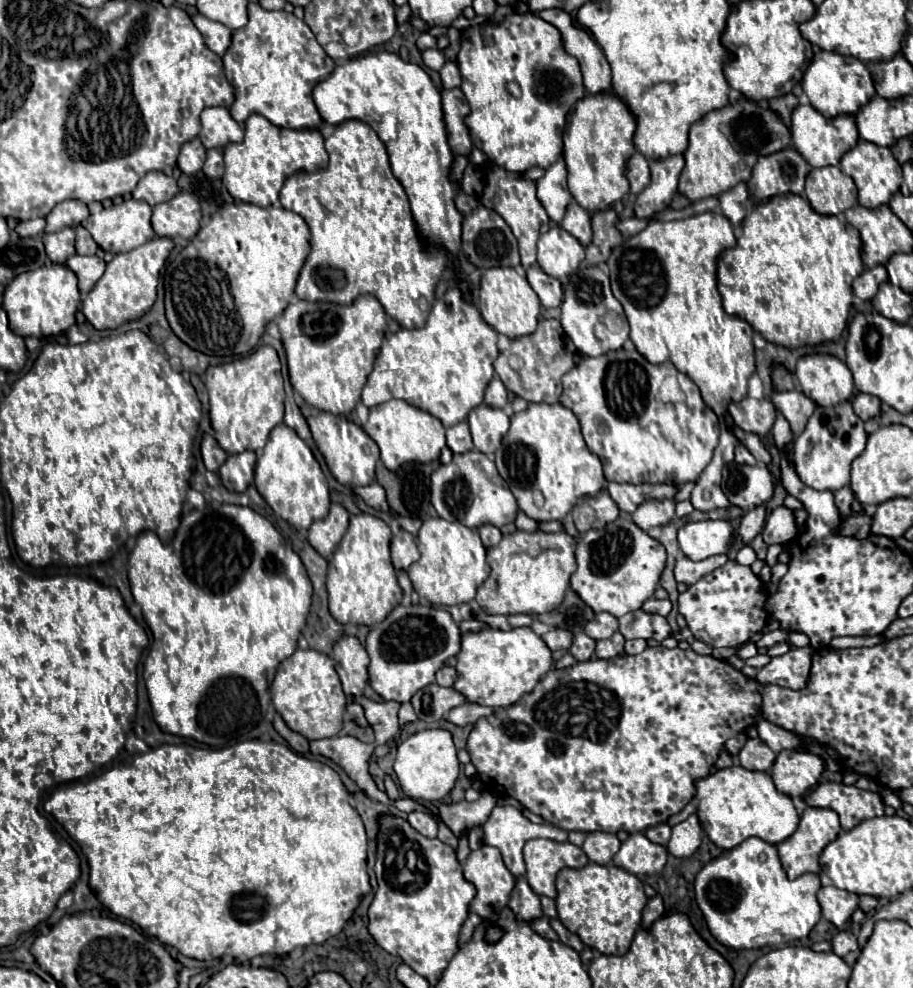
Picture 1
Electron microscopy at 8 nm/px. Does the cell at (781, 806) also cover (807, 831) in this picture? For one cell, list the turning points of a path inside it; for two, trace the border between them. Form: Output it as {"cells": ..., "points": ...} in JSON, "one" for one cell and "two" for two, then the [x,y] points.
{"cells":"two","points":[[776,846],[795,833],[800,821],[800,811]]}

